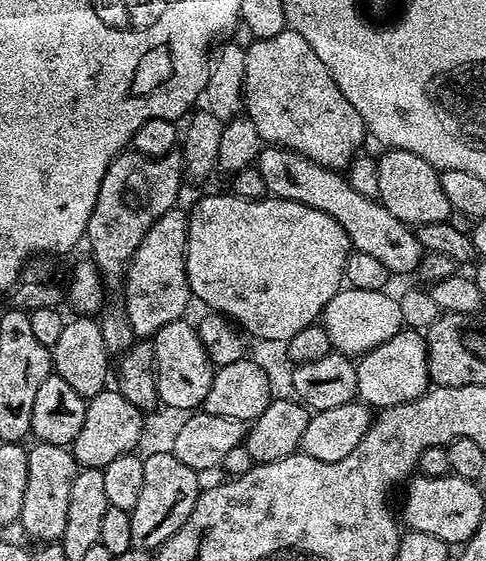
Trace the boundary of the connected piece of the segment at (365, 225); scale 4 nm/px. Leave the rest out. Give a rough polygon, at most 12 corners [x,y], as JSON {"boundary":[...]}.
{"boundary":[[264,147],[274,199],[329,214],[354,251],[396,277],[418,269],[418,235],[340,171]]}

